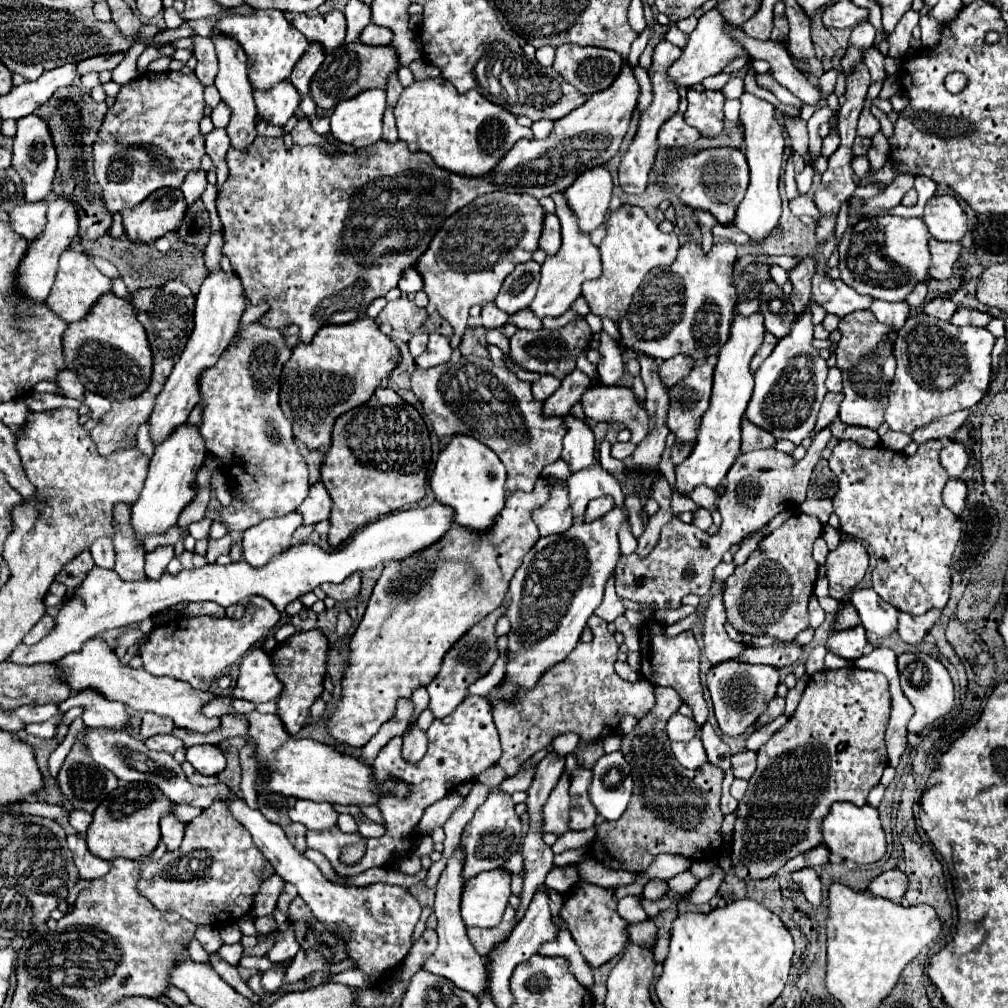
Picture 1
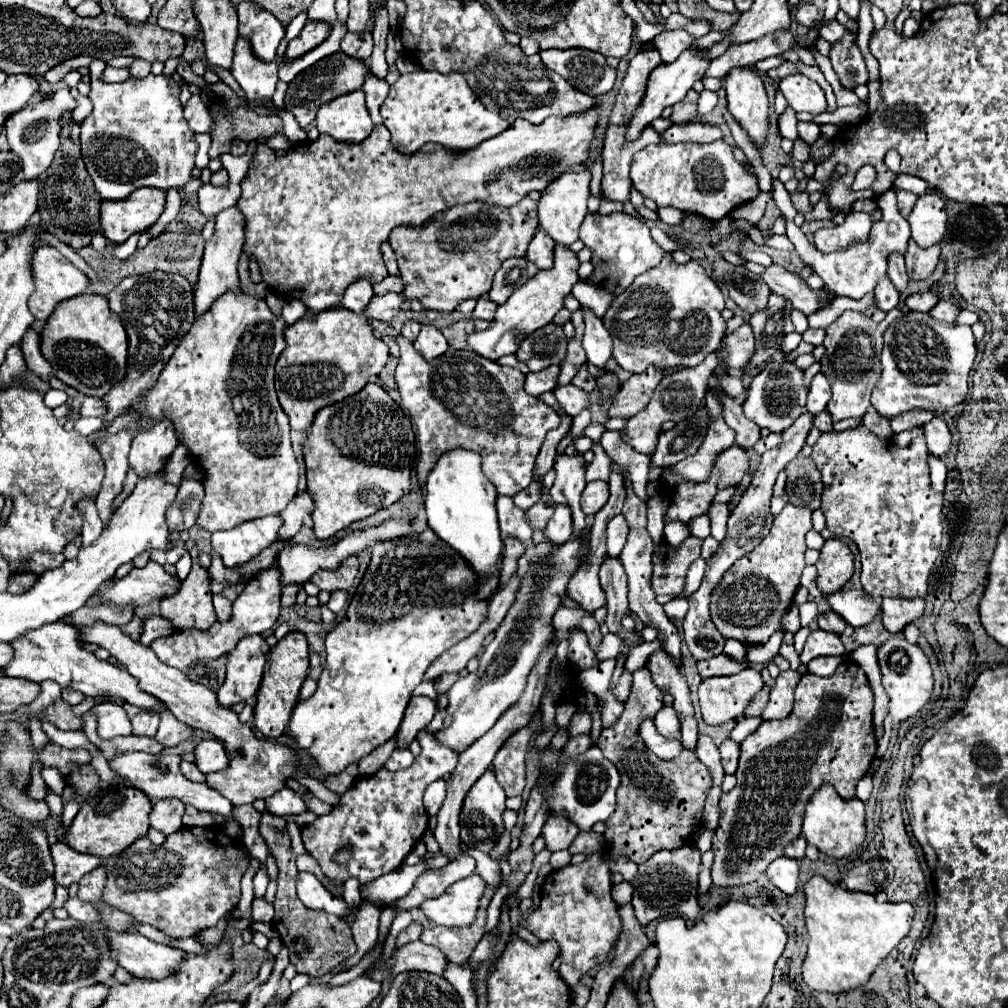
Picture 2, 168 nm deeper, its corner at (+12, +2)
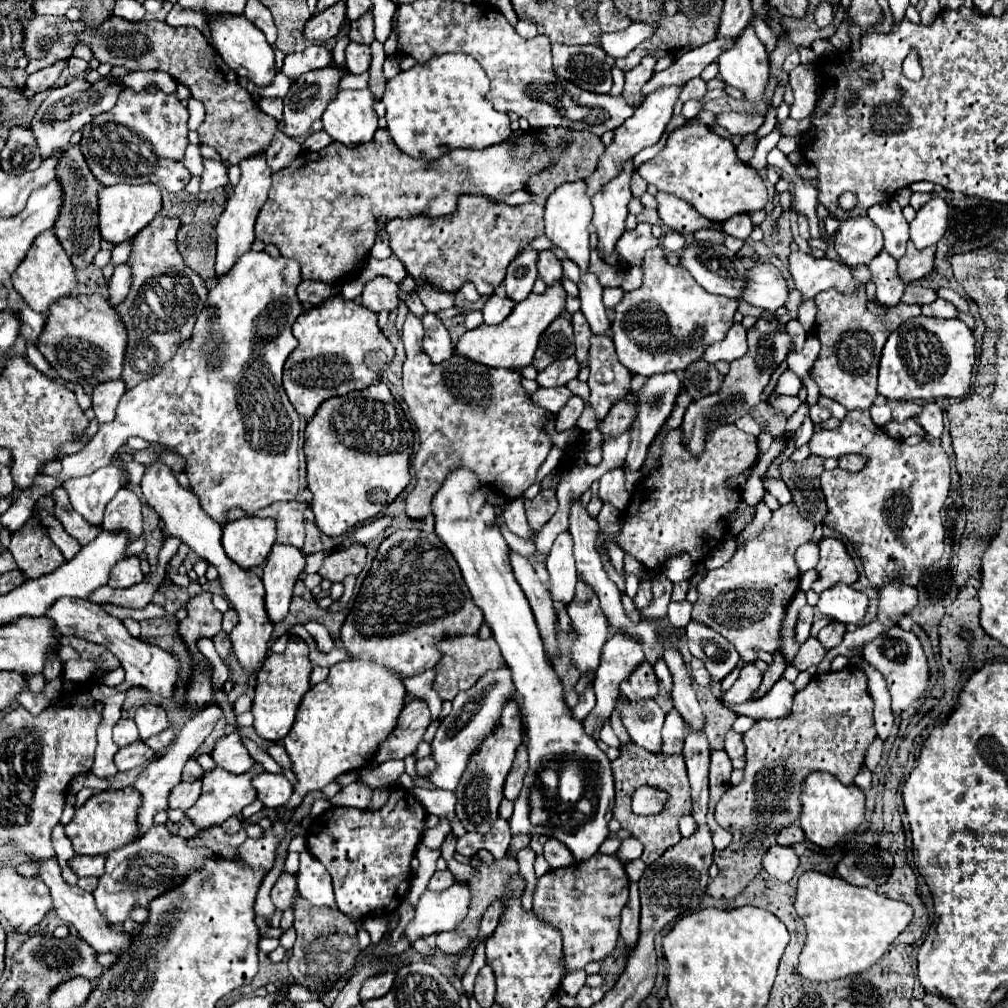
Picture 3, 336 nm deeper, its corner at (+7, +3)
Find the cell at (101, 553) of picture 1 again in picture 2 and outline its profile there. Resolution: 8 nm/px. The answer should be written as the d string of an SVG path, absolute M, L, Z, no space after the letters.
M88 498L88 502L78 502L78 510L84 518L84 522L82 522L82 546L90 546L100 536L104 522L98 516L94 498Z

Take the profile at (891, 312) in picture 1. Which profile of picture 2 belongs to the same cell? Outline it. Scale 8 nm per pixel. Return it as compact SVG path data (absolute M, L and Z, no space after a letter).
M886 276L886 278L880 278L880 282L876 284L874 294L876 294L876 306L878 306L880 310L884 310L884 312L896 308L898 302L900 302L900 294L898 294L898 290L892 286L892 280L890 280L888 276Z

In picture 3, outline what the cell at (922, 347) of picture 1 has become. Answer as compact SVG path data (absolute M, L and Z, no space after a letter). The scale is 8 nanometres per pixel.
M917 315L889 335L879 363L877 391L889 403L929 403L937 399L965 399L971 391L973 365L975 337L963 321Z

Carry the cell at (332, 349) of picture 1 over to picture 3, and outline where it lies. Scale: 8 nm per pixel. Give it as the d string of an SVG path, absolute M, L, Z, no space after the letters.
M339 295L303 311L293 323L293 335L299 345L285 361L283 387L297 413L305 419L311 419L325 399L375 383L395 355L393 345L377 327L377 315Z

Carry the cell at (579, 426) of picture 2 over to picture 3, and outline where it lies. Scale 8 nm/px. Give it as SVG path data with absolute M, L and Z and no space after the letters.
M573 379L573 381L567 383L567 387L569 387L575 395L579 395L579 397L585 401L585 407L589 407L589 385L587 385L585 381Z

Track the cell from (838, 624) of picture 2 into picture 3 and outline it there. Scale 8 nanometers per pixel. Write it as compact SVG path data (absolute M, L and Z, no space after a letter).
M831 621L829 625L825 625L825 627L819 631L817 639L819 639L827 649L833 649L833 647L837 647L837 645L841 643L845 631L847 631L847 629L845 629L843 623L839 623L839 621Z

